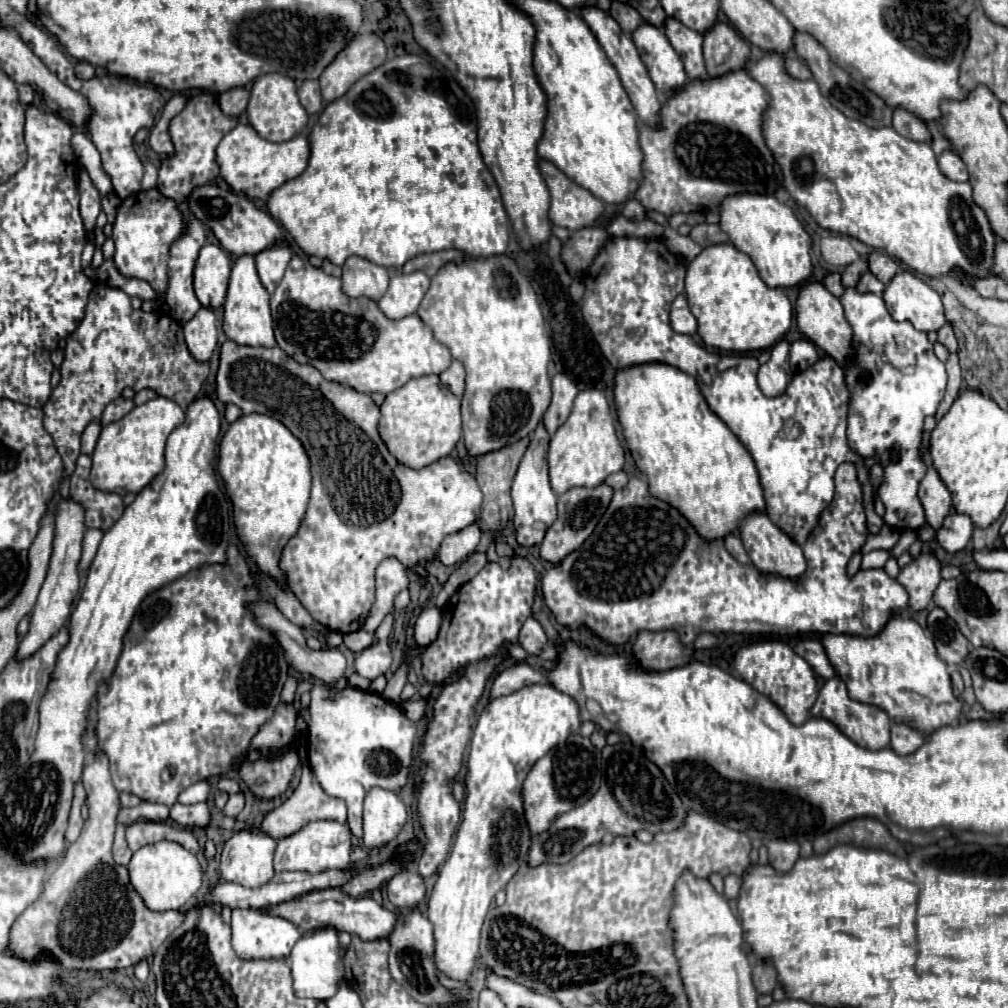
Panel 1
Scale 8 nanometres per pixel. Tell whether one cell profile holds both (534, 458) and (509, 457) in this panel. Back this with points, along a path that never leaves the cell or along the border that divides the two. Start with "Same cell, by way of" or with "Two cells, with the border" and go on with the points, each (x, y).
Two cells, with the border (512, 520), (513, 500), (511, 499), (511, 485), (528, 446)

